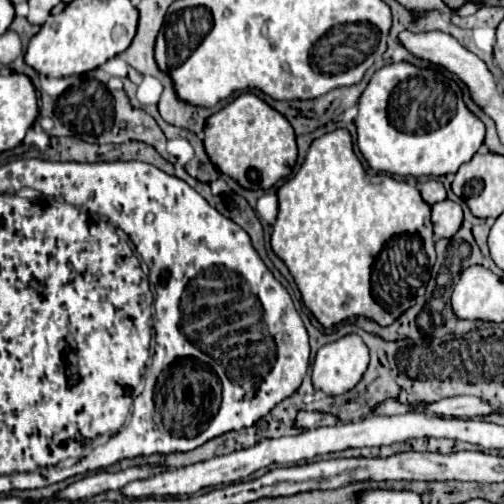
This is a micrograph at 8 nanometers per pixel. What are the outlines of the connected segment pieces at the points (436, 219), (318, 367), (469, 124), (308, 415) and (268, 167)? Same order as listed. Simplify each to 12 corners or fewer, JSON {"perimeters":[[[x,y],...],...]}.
{"perimeters":[[[451,200],[433,204],[435,236],[451,238],[463,222]],[[357,334],[319,348],[313,384],[345,394],[363,376],[369,348]],[[397,62],[359,98],[375,172],[445,176],[485,124],[441,70]],[[301,410],[295,428],[335,426],[341,420],[329,412]],[[245,92],[205,124],[211,162],[247,190],[297,162],[287,118]]]}

